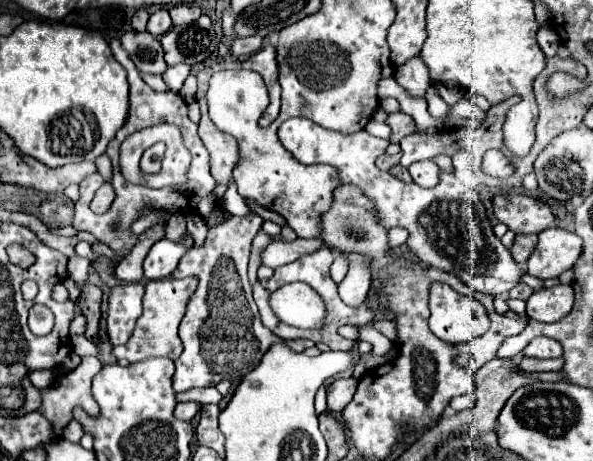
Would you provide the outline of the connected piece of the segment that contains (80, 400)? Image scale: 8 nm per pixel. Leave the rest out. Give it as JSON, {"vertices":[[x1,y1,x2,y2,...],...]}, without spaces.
{"vertices":[[84,357,82,363,74,369,74,371,68,371,66,375,60,375,56,379,54,385,46,387,46,389,40,389,40,395,42,395,42,405,38,407,38,413,44,415,50,425,52,425,52,431,54,431,54,437,52,439,60,439,62,437,62,431,64,427,72,421,72,409,74,407,96,407,96,401,90,393,90,385,92,385,92,377,102,369,102,363,96,359,96,357]]}

